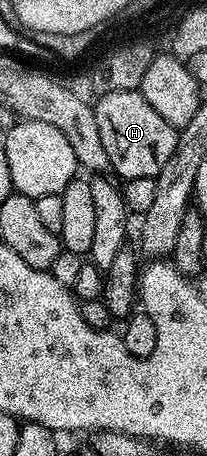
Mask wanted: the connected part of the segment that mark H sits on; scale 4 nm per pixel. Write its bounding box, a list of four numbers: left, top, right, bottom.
[93,89,178,181]

